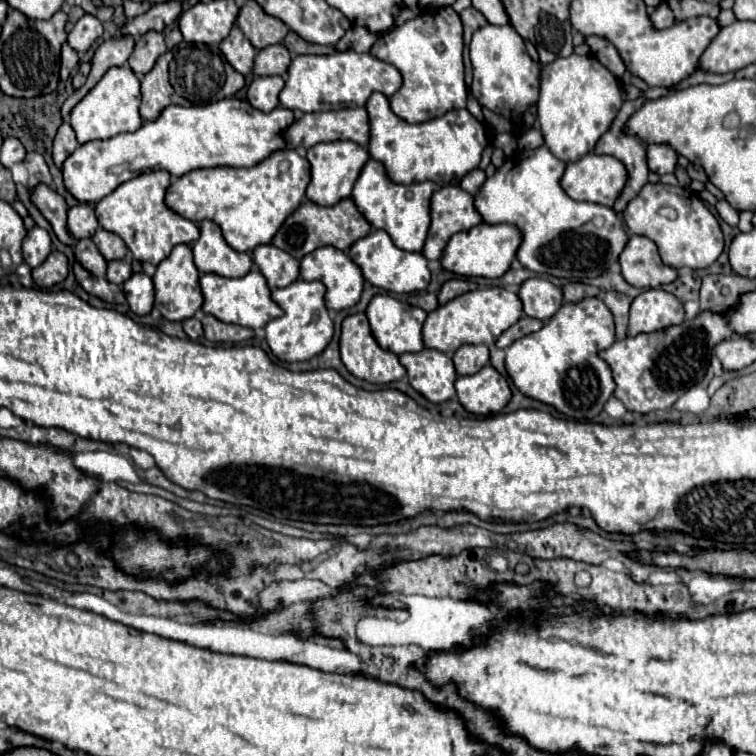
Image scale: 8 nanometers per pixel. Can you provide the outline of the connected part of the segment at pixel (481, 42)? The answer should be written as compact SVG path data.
M486 25L474 31L470 43L470 61L474 69L472 95L482 107L506 119L518 119L528 105L536 103L540 95L540 65L530 59L524 39L516 35L512 25Z

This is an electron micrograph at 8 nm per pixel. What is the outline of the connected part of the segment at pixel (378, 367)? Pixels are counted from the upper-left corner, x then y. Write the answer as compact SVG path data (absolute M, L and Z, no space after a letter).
M354 313L344 319L342 335L340 335L340 353L342 353L342 361L346 369L358 379L366 379L370 383L384 385L384 383L398 381L402 375L406 375L406 369L400 365L398 357L392 351L386 351L376 343L366 313Z

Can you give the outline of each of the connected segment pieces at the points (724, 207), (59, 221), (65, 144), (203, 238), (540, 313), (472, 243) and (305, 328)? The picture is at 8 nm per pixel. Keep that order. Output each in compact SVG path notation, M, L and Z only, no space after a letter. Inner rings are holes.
M718 201L718 203L716 203L716 211L718 211L718 215L720 215L728 225L738 225L738 211L732 209L726 201Z
M38 185L32 191L32 201L40 209L40 213L48 219L48 223L52 225L56 237L64 245L74 247L74 239L72 239L72 235L68 235L68 227L66 227L66 217L68 217L66 199L62 195L58 195L56 191L52 191L48 185Z
M62 123L58 129L58 135L54 139L54 151L52 151L54 165L58 169L62 169L64 159L68 159L68 155L72 155L72 151L76 151L76 147L78 147L78 141L76 141L74 129L70 127L70 123Z
M214 221L200 223L200 239L192 245L194 263L200 273L218 273L222 277L244 277L252 269L248 253L234 251Z
M534 277L522 283L518 297L524 303L528 317L548 321L562 307L562 291L542 277Z
M480 223L468 231L452 235L442 253L442 265L448 271L464 277L490 277L490 279L502 277L512 267L520 243L522 243L522 231L518 227L508 223L498 223L498 225Z
M296 279L292 285L272 291L272 299L284 309L284 315L272 319L266 325L266 341L278 359L288 363L306 361L326 349L334 335L334 323L324 305L324 295L326 295L324 283L304 279Z

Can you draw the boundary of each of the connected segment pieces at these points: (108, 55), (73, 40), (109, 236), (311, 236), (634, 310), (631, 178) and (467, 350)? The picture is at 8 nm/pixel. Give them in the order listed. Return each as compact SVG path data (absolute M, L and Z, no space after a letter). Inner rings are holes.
M114 37L106 43L102 43L96 53L94 53L94 59L92 59L92 71L88 75L88 81L82 89L74 91L72 97L68 97L62 105L62 119L66 121L72 107L76 103L80 103L80 99L84 99L84 95L104 77L104 73L110 69L110 67L124 67L128 57L132 55L132 49L134 49L134 39L132 37Z
M86 13L68 33L68 45L78 53L86 53L100 35L102 35L102 23L94 15Z
M98 227L98 231L92 237L92 241L98 245L98 249L100 249L100 253L104 255L106 261L114 261L114 259L124 259L126 257L128 249L126 249L124 241L118 235L114 235L114 233L110 233L110 231L102 229L102 227Z
M304 199L304 203L284 221L280 231L274 235L272 243L278 249L290 253L292 257L302 259L304 255L308 255L314 249L324 247L324 245L334 245L340 251L348 251L350 245L356 243L358 239L362 239L364 235L368 235L370 229L372 229L370 223L358 211L358 207L352 199L342 199L340 203L336 203L332 207L322 207L322 205L316 205L308 199Z
M662 289L642 291L630 307L628 335L666 331L668 327L680 325L684 321L684 307L672 293Z
M640 95L640 97L636 97L636 99L628 99L628 101L624 101L624 105L622 105L622 109L618 111L618 115L616 115L616 119L612 121L612 125L610 125L610 129L600 137L600 141L596 143L596 153L600 153L600 155L612 155L612 157L616 157L616 159L620 159L624 165L626 165L626 169L628 169L628 185L626 185L626 189L622 191L622 195L616 199L616 205L614 205L614 211L616 213L622 213L624 211L624 207L628 205L628 201L648 183L648 163L646 163L646 145L642 143L642 139L640 137L636 137L636 135L630 135L630 133L626 133L626 123L628 123L628 119L644 105L644 95Z
M462 345L454 353L454 365L458 375L472 375L480 371L490 361L490 351L486 345Z

